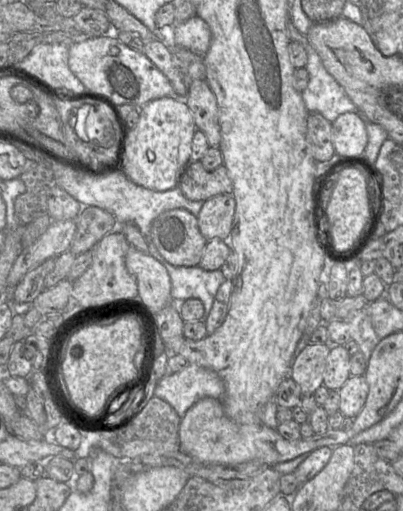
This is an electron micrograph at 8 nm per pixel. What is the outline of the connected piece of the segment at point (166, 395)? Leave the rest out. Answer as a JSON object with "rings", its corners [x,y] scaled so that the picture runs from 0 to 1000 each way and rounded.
{"rings":[[[467,710],[454,724],[409,734],[382,775],[412,785],[452,818],[496,781],[526,777],[548,785],[556,767],[556,750],[536,728]]]}

